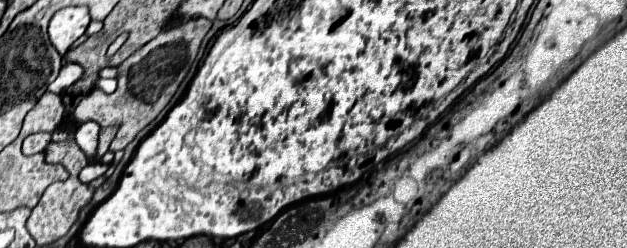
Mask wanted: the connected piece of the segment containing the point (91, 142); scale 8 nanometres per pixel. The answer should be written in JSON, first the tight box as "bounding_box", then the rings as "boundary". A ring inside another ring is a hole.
{"bounding_box":[76,121,114,164],"boundary":[[[89,121],[78,126],[76,130],[76,144],[82,148],[82,152],[86,154],[88,162],[90,164],[96,164],[96,162],[104,162],[104,164],[110,164],[114,154],[106,152],[102,158],[96,158],[96,148],[98,148],[98,134],[100,134],[100,126],[94,122]]]}

